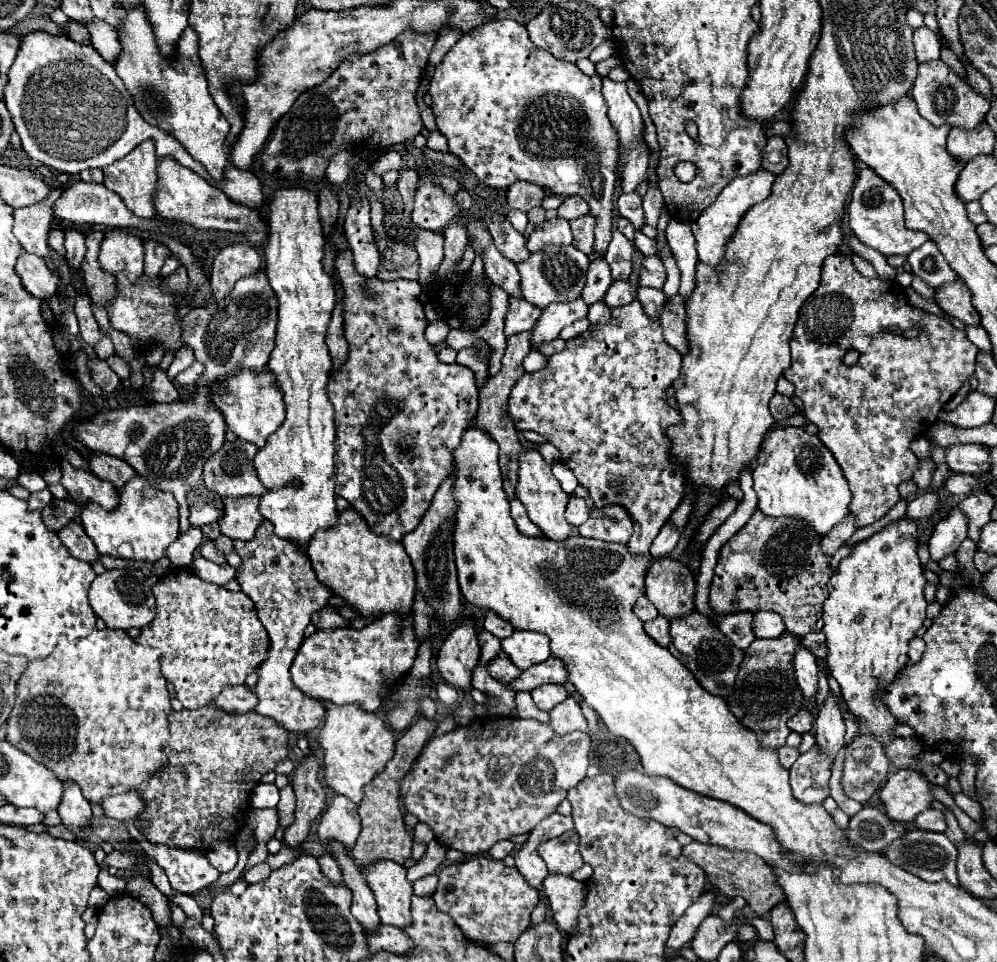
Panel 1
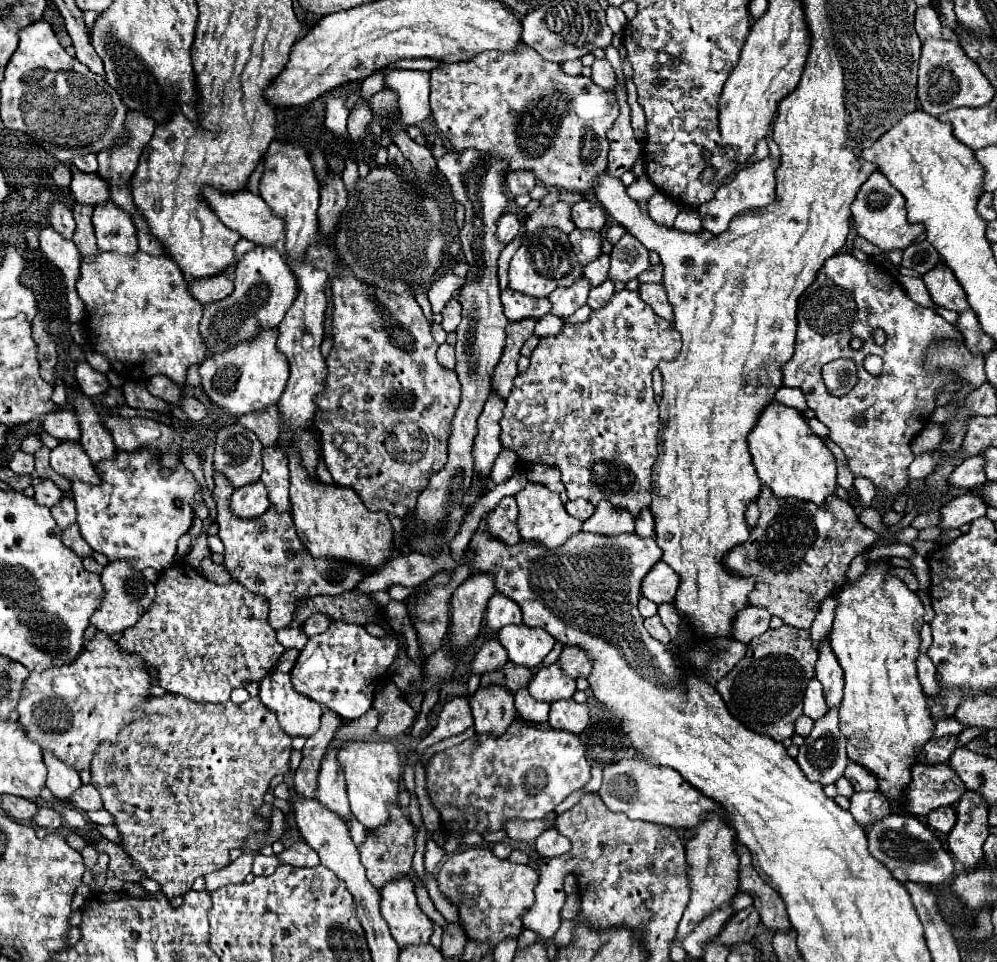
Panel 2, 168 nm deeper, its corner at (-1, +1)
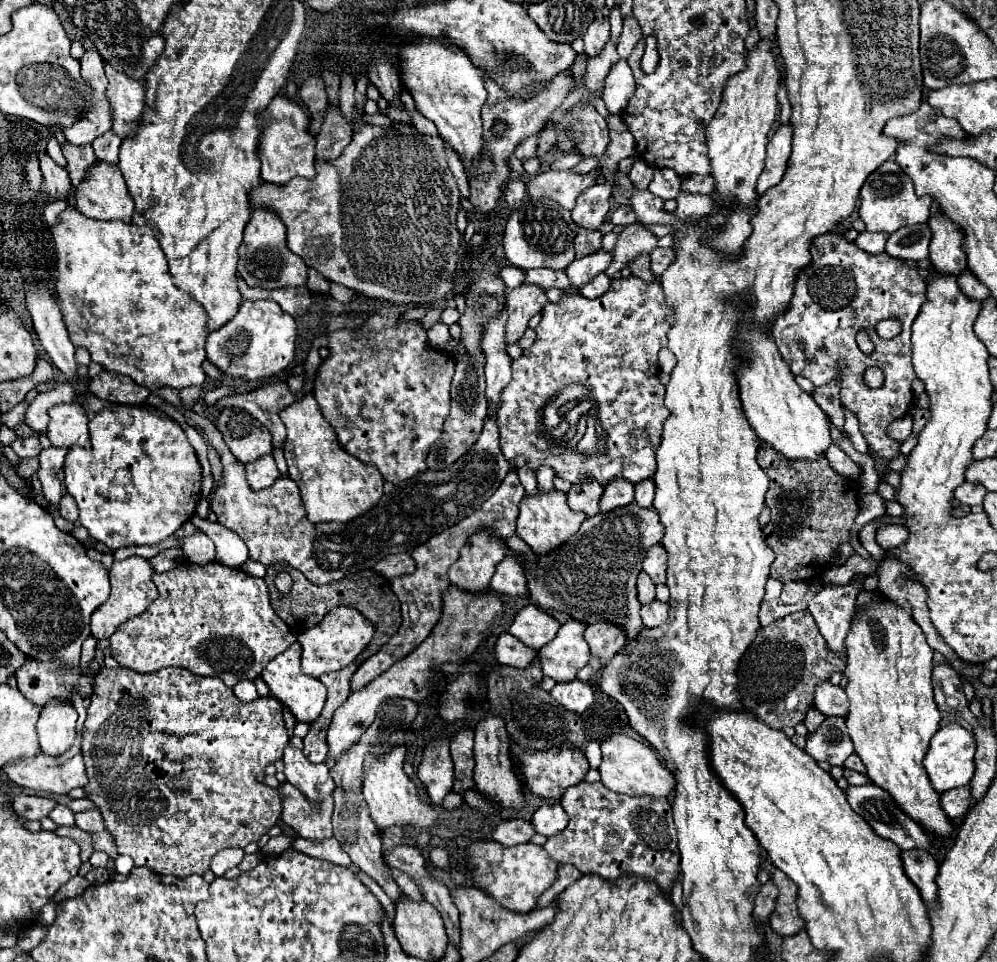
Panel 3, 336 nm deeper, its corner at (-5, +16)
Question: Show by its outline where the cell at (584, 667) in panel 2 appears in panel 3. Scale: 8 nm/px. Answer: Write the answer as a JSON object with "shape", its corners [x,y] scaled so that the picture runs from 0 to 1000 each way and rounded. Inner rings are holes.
{"shape":[[[599,647],[595,651],[589,651],[587,665],[593,674],[593,682],[601,684],[603,692],[607,692],[609,686],[613,686],[613,682],[617,682],[629,669],[627,657],[621,651],[607,649],[607,647]]]}

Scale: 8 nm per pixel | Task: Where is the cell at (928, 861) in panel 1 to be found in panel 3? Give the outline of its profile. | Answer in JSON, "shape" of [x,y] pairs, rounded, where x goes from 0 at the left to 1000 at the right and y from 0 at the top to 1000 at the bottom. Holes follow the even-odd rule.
{"shape":[[[866,815],[866,817],[852,817],[852,821],[848,823],[850,832],[854,836],[854,840],[884,869],[890,871],[894,875],[898,875],[904,884],[932,884],[934,881],[934,871],[932,867],[924,861],[922,854],[914,852],[914,848],[910,848],[900,836],[898,832],[884,821],[878,815]]]}

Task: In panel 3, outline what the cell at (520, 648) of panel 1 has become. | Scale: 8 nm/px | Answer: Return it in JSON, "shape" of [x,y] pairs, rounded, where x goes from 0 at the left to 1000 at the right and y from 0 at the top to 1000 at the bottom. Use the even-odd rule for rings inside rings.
{"shape":[[[529,628],[517,638],[511,651],[511,659],[521,663],[529,674],[541,678],[557,663],[561,653],[563,649],[553,638],[539,632],[537,628]]]}

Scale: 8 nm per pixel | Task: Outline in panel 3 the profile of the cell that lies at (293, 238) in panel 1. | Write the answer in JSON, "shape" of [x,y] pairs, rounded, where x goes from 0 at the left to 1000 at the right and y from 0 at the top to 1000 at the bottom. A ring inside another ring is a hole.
{"shape":[[[278,98],[270,112],[262,119],[268,125],[268,133],[264,133],[260,164],[262,164],[262,187],[284,193],[296,183],[304,183],[308,187],[316,185],[316,143],[310,139],[310,123],[308,119],[286,100]]]}

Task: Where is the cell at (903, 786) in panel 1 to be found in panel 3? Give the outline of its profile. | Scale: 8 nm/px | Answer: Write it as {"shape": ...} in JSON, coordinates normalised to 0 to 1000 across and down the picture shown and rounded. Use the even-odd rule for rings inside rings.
{"shape":[[[952,753],[946,755],[936,767],[934,767],[934,778],[926,790],[926,796],[930,800],[930,807],[934,811],[934,817],[938,819],[938,823],[948,823],[954,819],[962,819],[962,817],[970,817],[976,809],[978,802],[978,794],[976,794],[976,786],[978,786],[978,769],[976,763],[972,759],[968,759],[962,753]]]}

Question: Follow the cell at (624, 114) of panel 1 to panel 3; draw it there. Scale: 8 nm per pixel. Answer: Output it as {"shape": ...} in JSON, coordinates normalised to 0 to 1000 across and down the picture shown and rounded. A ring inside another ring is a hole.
{"shape":[[[597,21],[589,29],[585,42],[587,42],[587,56],[591,60],[599,58],[605,52],[605,46],[609,46],[609,42],[611,42],[611,23],[609,21],[605,21],[605,23]]]}

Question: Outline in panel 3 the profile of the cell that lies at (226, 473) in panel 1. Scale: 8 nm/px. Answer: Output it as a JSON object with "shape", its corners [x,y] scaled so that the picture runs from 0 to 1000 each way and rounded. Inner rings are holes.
{"shape":[[[224,424],[216,439],[222,447],[230,468],[238,474],[240,480],[250,482],[266,472],[272,472],[272,451],[258,439],[248,426],[242,424]]]}

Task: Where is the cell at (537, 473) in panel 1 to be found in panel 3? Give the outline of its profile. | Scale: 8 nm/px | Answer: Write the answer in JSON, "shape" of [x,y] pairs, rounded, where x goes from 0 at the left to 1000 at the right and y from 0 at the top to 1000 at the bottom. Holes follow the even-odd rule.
{"shape":[[[551,509],[551,511],[539,511],[537,516],[527,516],[521,524],[521,538],[519,538],[519,557],[527,561],[535,574],[549,576],[551,572],[565,565],[573,555],[577,555],[583,547],[583,543],[589,536],[585,532],[577,532],[569,524],[567,511]]]}

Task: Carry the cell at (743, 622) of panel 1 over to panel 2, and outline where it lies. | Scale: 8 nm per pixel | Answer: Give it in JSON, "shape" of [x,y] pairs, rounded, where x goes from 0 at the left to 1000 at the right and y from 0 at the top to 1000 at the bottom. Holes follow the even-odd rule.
{"shape":[[[747,631],[735,648],[735,660],[739,666],[751,668],[755,662],[761,662],[771,654],[773,639],[765,631]]]}

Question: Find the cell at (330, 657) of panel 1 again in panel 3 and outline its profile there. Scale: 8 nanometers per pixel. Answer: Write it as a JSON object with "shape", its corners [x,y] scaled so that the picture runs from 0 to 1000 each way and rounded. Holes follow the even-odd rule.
{"shape":[[[348,630],[334,632],[318,651],[300,659],[298,665],[304,674],[302,696],[314,705],[320,705],[328,699],[344,696],[350,690],[358,688],[360,680],[372,669],[374,661],[376,661],[376,651],[360,634]]]}

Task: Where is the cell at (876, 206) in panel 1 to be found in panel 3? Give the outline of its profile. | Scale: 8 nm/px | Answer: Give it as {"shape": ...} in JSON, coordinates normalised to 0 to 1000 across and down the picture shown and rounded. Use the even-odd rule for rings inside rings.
{"shape":[[[894,166],[886,168],[878,179],[872,181],[864,195],[862,204],[862,227],[868,231],[872,241],[898,241],[906,235],[914,233],[924,233],[932,229],[932,216],[934,216],[934,206],[926,204],[920,206],[916,200],[916,189],[914,185]]]}

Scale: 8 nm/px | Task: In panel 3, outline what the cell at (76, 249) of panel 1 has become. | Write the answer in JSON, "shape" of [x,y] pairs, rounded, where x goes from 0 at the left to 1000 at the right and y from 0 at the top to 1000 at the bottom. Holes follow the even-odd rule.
{"shape":[[[45,158],[39,160],[39,168],[41,168],[41,179],[43,179],[45,202],[51,208],[67,208],[67,204],[71,202],[71,189],[69,189],[67,177],[57,173]]]}

